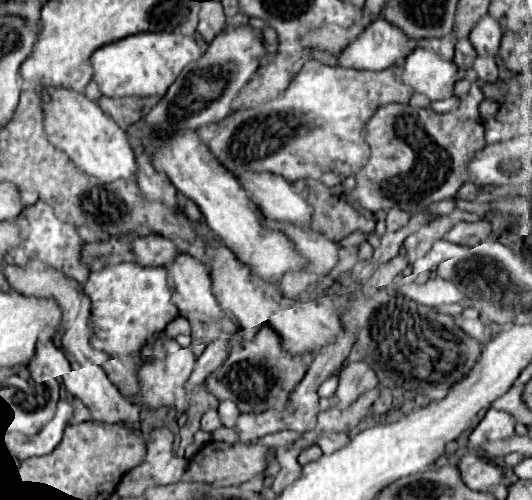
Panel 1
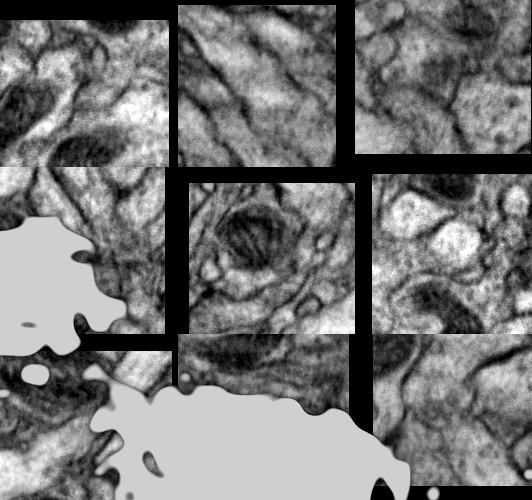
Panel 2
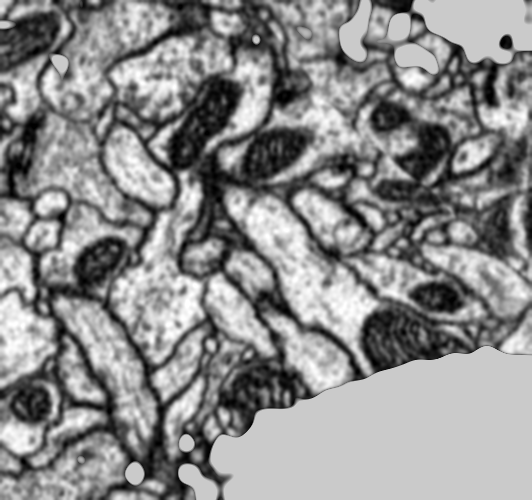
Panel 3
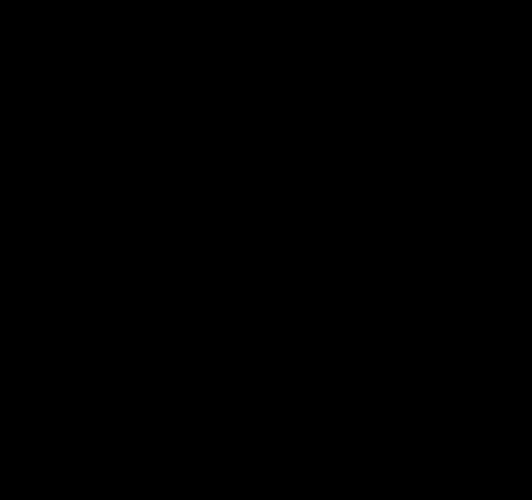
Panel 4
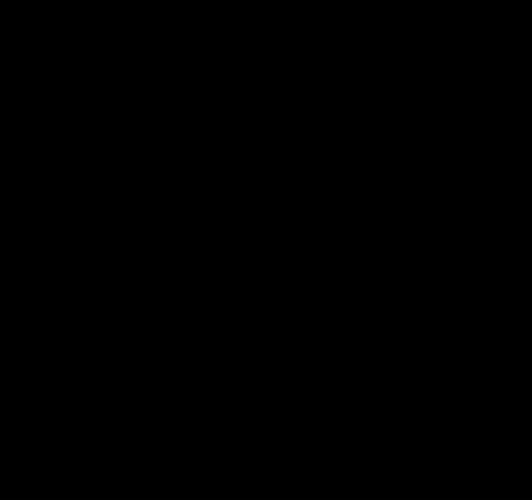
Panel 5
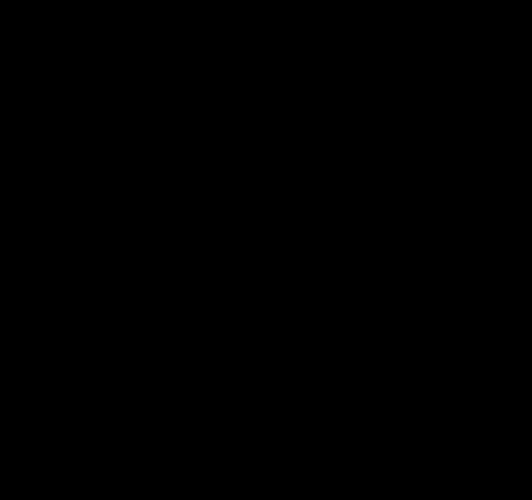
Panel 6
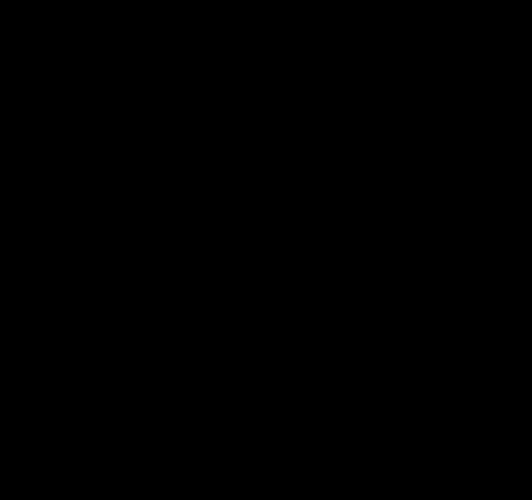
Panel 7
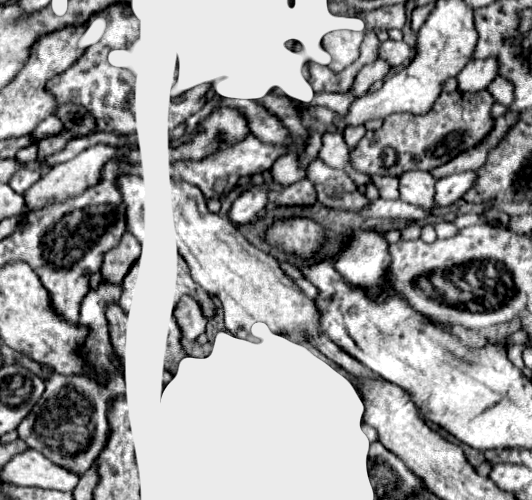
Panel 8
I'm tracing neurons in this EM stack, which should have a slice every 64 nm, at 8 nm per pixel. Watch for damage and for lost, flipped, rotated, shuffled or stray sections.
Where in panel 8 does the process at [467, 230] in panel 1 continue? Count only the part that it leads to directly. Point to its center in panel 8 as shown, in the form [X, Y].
[419, 188]

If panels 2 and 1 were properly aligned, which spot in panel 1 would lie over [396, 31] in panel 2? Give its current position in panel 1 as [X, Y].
[30, 214]

